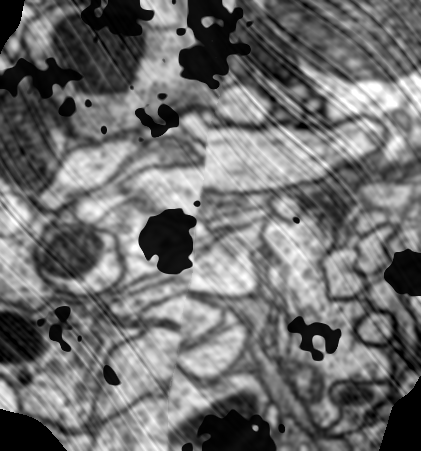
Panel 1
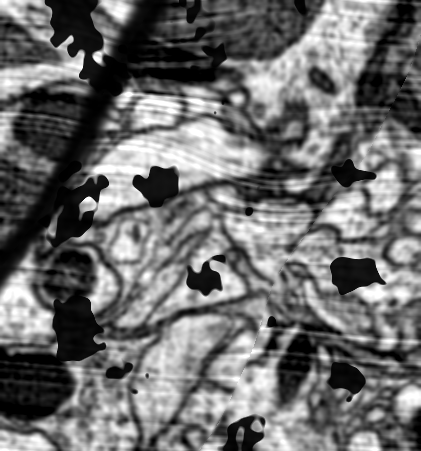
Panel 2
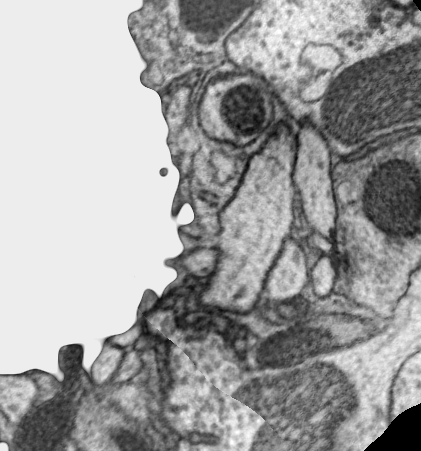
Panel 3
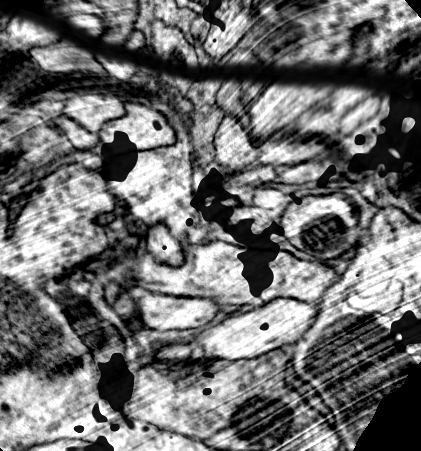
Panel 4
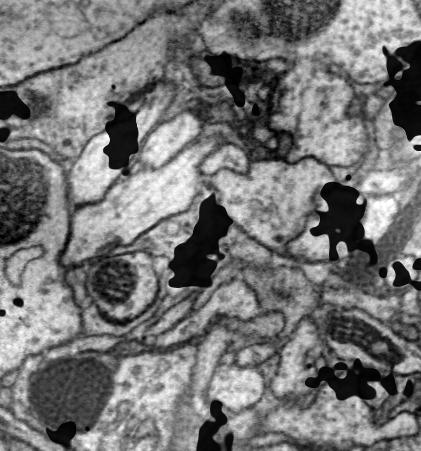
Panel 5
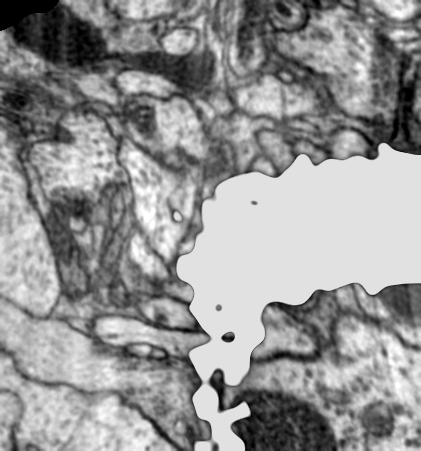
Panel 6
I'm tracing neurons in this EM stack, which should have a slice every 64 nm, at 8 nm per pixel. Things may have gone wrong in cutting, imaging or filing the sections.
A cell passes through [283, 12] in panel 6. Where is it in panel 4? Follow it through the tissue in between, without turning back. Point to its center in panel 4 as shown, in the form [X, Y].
[202, 26]

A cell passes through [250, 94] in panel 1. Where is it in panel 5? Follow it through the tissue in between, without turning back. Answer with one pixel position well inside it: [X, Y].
[169, 138]

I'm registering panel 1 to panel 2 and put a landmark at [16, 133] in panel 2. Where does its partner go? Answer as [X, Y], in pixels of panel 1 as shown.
[58, 43]

